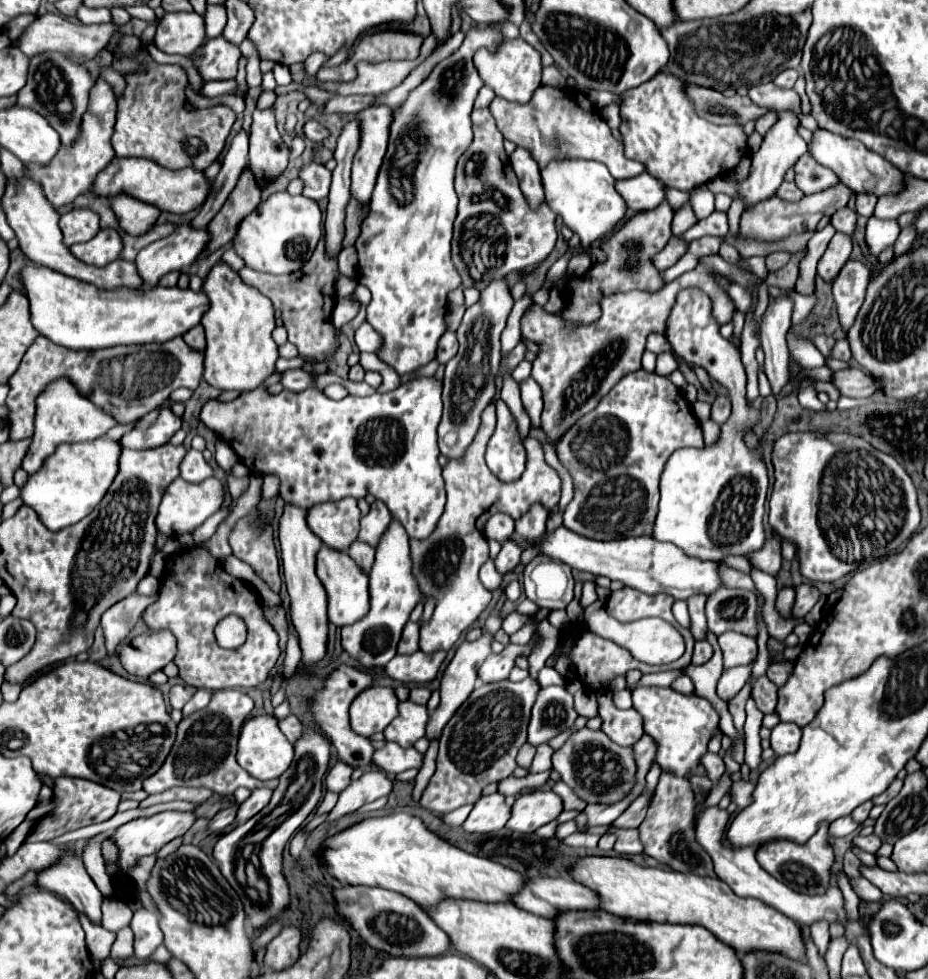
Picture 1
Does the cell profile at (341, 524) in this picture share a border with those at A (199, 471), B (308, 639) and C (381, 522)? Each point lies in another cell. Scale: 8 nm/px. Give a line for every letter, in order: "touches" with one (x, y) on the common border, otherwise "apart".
A: apart
B: touches (312, 530)
C: touches (359, 527)

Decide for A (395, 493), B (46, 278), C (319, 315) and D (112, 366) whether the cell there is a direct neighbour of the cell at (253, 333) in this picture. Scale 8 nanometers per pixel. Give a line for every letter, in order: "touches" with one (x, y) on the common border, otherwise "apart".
A: touches (252, 390)
B: touches (208, 304)
C: touches (256, 289)
D: touches (203, 364)

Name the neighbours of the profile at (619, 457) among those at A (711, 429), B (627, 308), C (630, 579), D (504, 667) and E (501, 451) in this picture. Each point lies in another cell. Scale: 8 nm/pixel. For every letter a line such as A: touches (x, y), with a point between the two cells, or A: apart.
A: touches (702, 434)
B: touches (596, 405)
C: touches (603, 540)
D: apart
E: apart

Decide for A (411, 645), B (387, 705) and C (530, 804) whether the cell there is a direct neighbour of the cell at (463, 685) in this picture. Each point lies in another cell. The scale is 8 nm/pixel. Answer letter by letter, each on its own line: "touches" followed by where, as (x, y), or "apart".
A: apart
B: apart
C: apart

